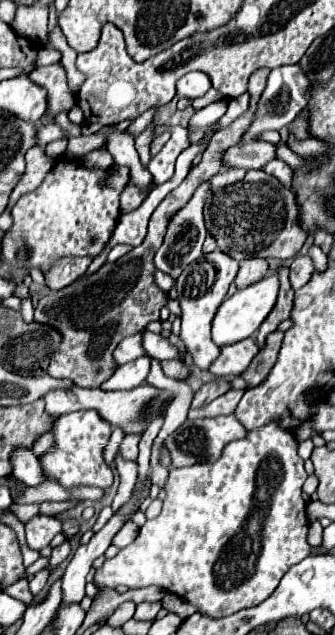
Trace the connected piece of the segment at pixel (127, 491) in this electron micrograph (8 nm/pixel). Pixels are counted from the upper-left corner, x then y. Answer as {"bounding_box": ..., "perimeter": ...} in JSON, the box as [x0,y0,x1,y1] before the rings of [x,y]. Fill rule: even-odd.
{"bounding_box":[113,452,137,512],"perimeter":[[[117,452],[115,456],[115,466],[117,466],[117,472],[119,472],[119,478],[121,478],[121,484],[119,484],[119,492],[113,500],[113,512],[119,510],[131,496],[131,490],[137,482],[137,460],[127,460],[121,456],[121,452]]]}

